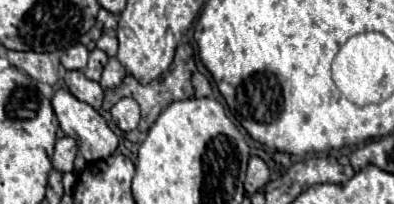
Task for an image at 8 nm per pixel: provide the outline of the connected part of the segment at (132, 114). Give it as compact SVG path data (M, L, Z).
M121 98L113 108L111 108L111 118L113 122L123 130L131 132L139 124L139 106L133 98Z

